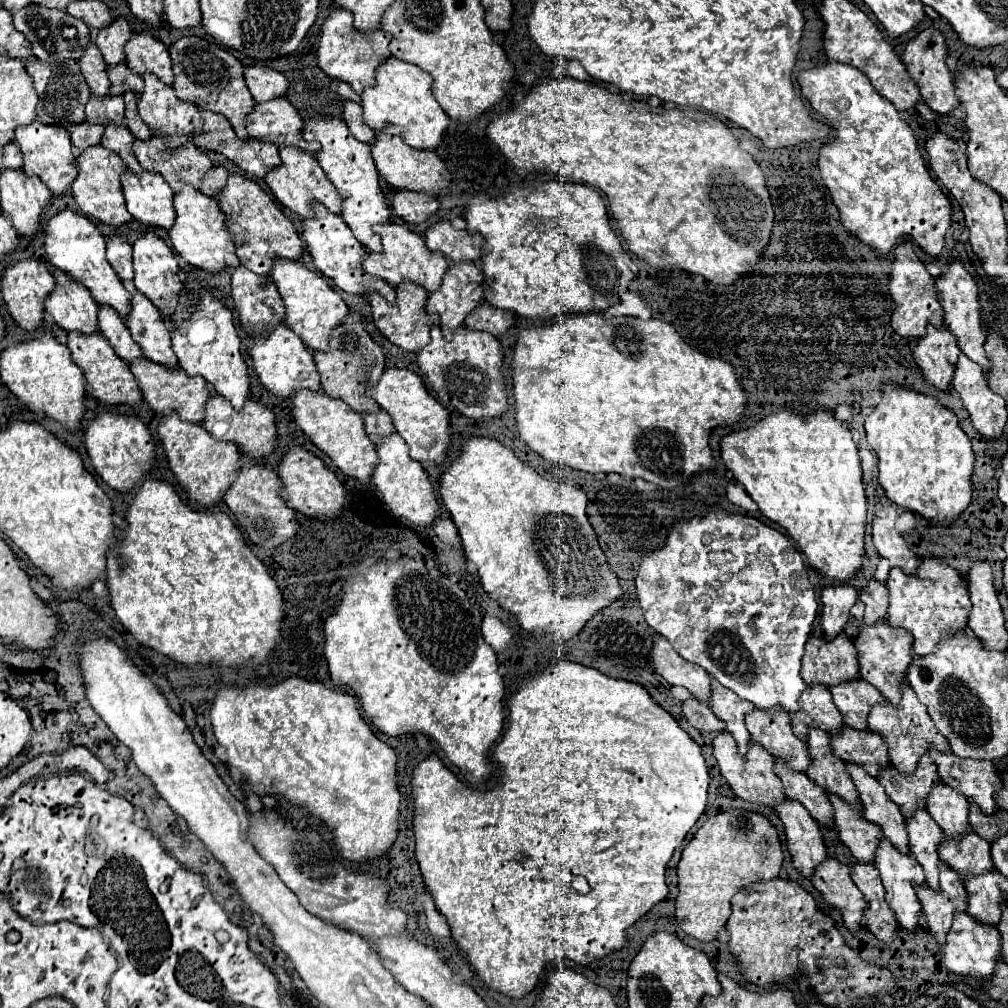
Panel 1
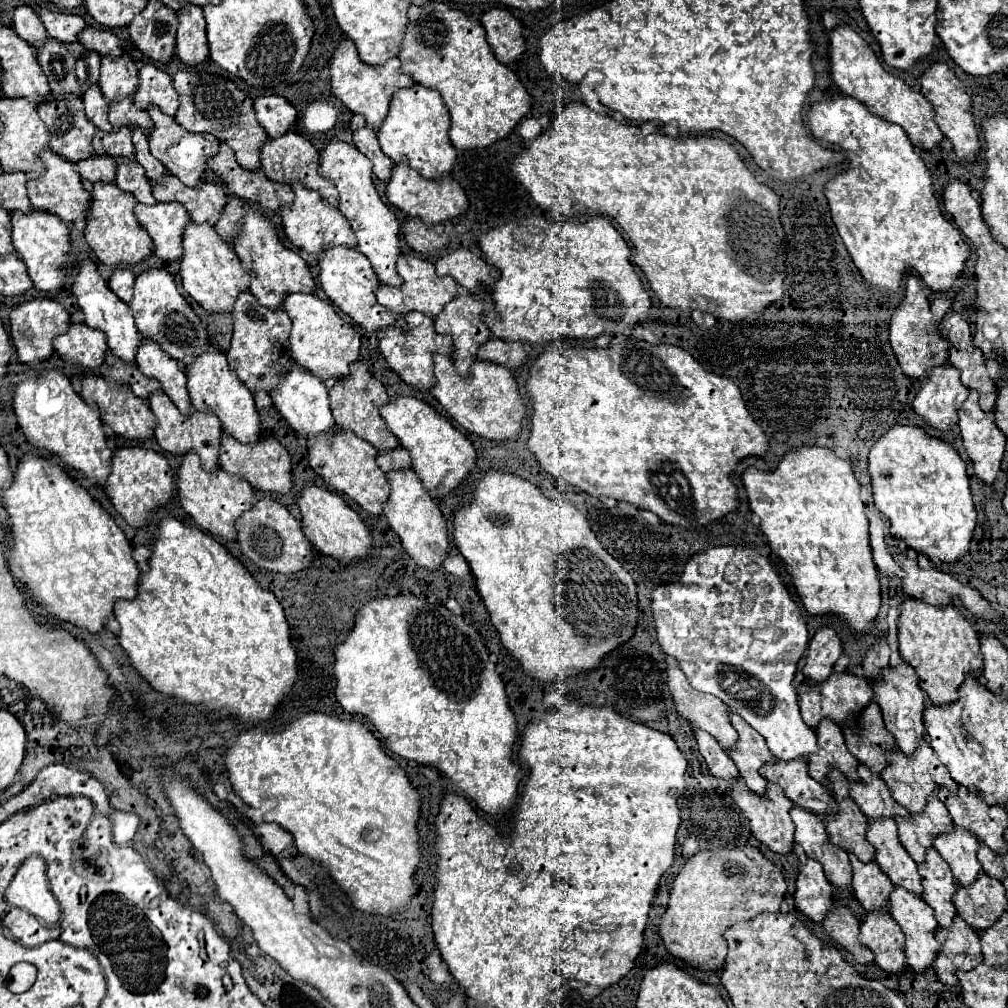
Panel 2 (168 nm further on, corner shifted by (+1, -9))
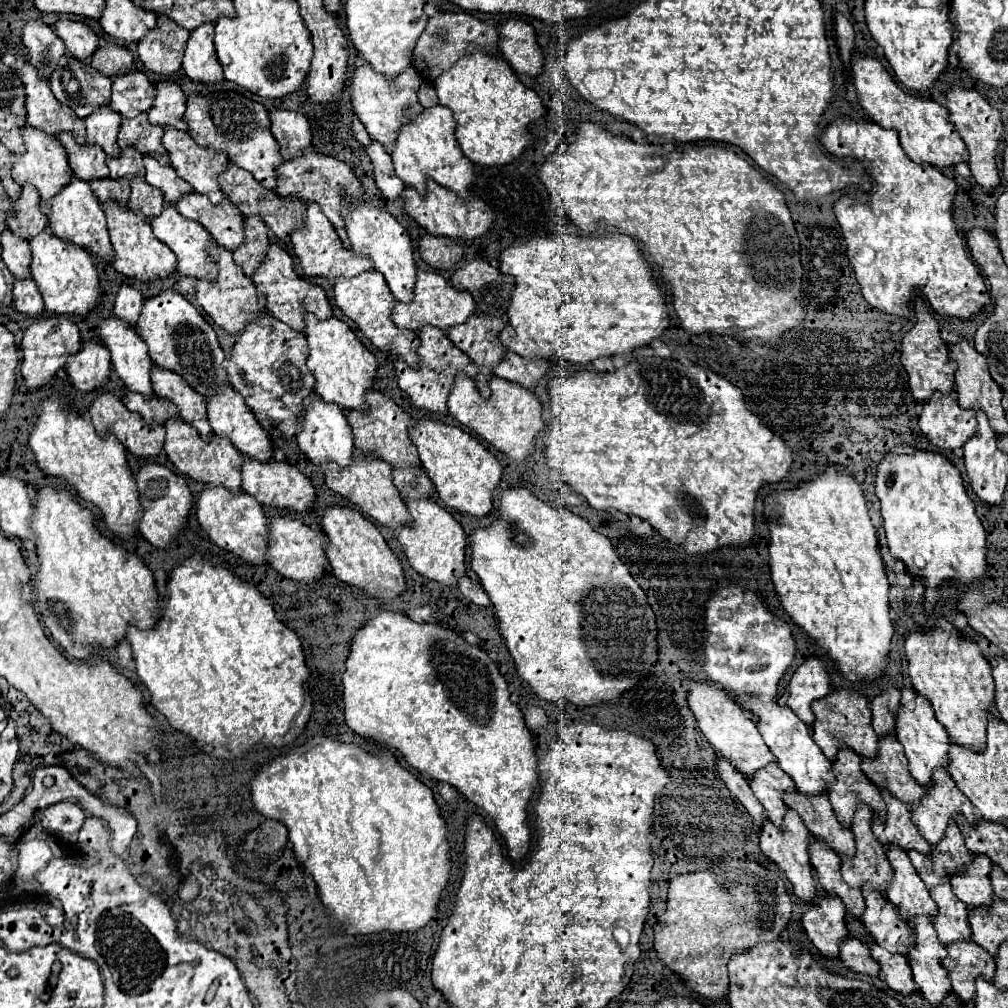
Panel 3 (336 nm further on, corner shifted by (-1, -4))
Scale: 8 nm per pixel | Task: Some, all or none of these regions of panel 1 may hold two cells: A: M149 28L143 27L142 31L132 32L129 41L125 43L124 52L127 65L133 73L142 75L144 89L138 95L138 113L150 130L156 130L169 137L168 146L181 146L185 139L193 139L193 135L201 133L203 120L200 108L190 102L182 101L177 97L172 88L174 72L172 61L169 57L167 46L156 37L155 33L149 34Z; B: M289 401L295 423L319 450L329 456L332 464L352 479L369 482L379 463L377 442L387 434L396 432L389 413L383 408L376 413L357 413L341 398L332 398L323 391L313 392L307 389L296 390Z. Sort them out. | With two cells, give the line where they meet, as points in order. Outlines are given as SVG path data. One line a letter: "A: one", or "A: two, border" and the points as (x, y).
A: two, border (142, 75), (146, 72), (151, 72), (166, 84), (171, 85)
B: two, border (362, 413), (361, 417), (365, 432), (375, 445)

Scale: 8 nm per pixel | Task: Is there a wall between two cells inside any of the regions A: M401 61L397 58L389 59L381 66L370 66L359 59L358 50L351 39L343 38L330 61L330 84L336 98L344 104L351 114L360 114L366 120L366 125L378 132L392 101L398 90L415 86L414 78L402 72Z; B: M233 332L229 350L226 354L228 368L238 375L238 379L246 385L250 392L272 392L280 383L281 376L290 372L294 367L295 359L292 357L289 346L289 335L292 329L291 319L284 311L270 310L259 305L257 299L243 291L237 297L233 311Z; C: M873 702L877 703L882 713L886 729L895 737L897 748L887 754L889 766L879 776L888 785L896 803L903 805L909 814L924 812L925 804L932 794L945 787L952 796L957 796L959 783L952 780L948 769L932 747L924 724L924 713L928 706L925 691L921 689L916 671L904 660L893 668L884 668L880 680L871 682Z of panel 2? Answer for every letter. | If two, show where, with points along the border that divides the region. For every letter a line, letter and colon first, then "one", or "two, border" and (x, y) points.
A: one
B: one
C: two, border (927, 738), (924, 737), (919, 741), (919, 745), (911, 755), (896, 748)

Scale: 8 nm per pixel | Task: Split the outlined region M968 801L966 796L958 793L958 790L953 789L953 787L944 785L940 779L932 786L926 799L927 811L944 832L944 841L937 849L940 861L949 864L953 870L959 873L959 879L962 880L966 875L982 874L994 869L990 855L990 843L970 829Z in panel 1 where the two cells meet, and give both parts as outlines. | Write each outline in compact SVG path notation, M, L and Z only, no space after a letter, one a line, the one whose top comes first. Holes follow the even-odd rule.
M939 779L927 796L926 809L944 835L955 838L965 835L970 829L968 801L966 796L953 787L944 785Z
M971 829L960 837L944 835L937 853L940 861L949 864L962 880L966 875L982 874L994 869L990 843Z

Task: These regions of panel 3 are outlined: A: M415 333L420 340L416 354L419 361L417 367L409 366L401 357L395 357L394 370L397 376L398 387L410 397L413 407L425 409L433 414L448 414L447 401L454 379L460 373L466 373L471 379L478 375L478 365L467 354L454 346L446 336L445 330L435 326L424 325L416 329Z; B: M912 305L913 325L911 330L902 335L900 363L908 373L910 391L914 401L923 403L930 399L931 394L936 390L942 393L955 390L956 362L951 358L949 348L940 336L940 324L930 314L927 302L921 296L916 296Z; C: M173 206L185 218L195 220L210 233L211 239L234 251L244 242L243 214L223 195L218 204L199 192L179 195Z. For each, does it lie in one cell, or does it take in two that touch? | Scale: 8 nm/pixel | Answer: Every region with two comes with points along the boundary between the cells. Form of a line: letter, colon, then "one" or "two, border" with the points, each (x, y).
A: one
B: one
C: one

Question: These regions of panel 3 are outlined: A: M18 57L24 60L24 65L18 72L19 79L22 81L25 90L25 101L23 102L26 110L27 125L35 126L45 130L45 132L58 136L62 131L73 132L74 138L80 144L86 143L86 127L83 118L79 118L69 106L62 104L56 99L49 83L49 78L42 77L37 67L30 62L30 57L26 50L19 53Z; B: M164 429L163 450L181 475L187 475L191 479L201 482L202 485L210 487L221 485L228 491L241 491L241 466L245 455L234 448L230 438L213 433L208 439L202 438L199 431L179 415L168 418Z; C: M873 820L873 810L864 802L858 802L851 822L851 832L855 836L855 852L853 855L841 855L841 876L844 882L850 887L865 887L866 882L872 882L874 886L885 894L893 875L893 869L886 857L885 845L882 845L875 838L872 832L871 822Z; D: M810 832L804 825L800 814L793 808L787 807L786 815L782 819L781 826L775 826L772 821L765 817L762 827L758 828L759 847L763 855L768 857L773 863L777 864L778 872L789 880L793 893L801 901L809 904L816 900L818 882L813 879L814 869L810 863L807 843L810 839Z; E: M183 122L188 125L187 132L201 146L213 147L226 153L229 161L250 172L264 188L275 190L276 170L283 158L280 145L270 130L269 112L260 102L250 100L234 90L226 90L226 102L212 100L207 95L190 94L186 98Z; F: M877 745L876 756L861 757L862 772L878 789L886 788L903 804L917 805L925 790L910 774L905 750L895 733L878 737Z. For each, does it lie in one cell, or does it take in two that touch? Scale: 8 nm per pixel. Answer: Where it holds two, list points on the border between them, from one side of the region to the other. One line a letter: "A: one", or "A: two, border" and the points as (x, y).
A: one
B: one
C: one
D: one
E: one
F: one

